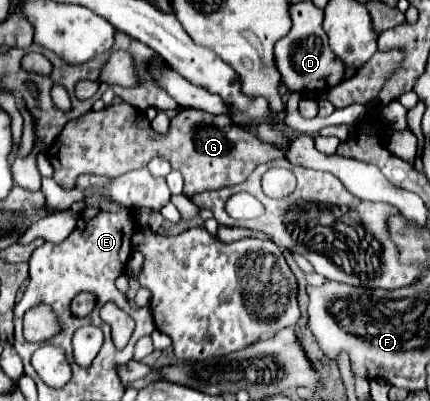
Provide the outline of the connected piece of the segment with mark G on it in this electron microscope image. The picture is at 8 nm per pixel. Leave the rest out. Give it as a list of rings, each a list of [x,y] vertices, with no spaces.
[[[117,102],[101,112],[91,110],[81,118],[71,120],[47,154],[55,170],[53,178],[63,190],[73,190],[77,186],[77,176],[81,174],[117,178],[129,170],[147,166],[155,156],[167,158],[173,170],[181,172],[185,180],[183,192],[191,198],[197,192],[241,184],[259,164],[283,158],[283,152],[273,148],[273,144],[257,140],[257,136],[245,132],[223,114],[215,116],[197,108],[181,108],[171,118],[169,132],[159,134],[151,128],[151,122],[141,114],[141,110],[127,102]]]

